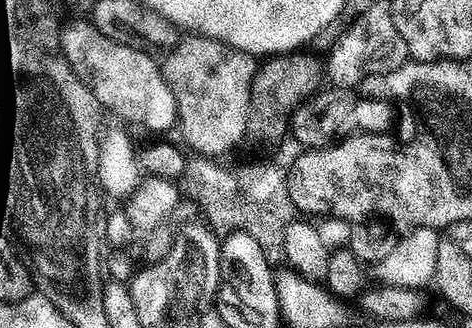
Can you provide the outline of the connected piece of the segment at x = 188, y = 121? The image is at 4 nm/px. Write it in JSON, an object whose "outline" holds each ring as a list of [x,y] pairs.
{"outline":[[[199,36],[181,37],[165,54],[168,55],[162,58],[162,69],[170,92],[174,92],[178,130],[184,133],[185,140],[196,149],[197,155],[226,156],[222,154],[230,153],[250,130],[250,88],[256,75],[257,59],[217,38]]]}

